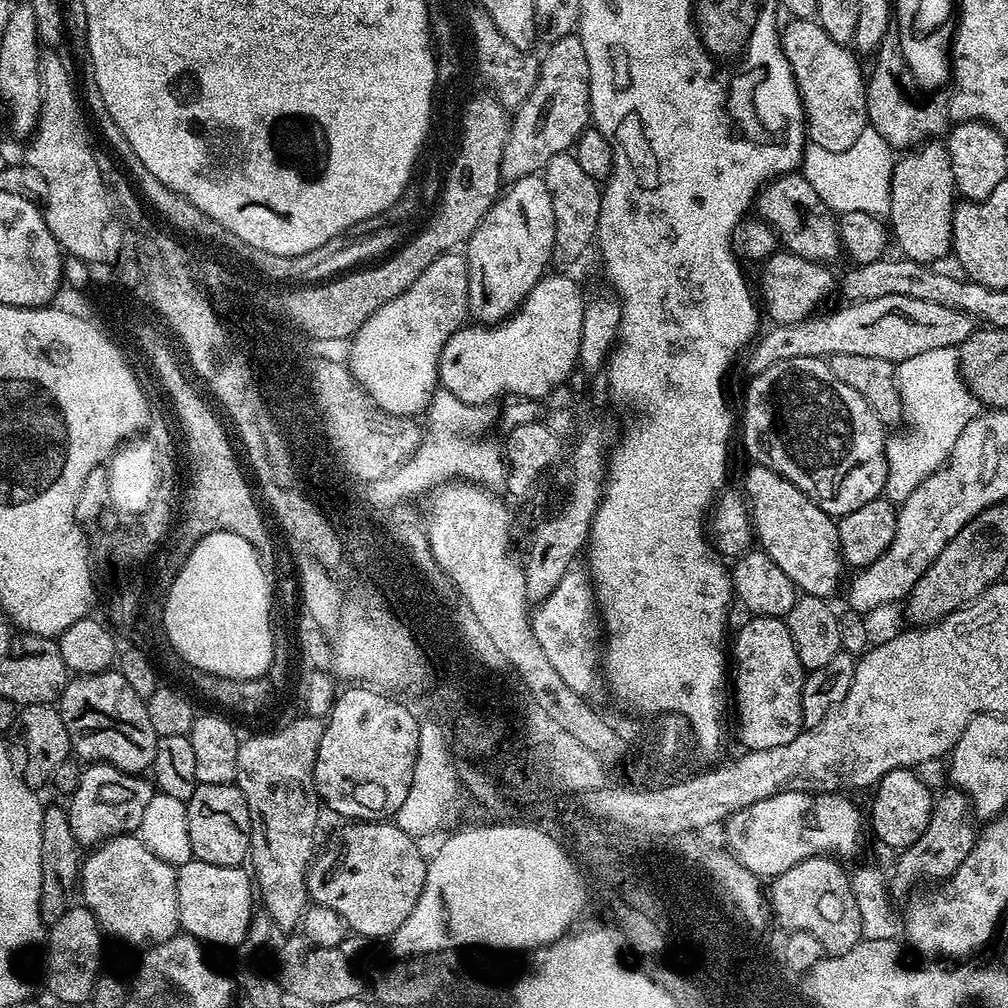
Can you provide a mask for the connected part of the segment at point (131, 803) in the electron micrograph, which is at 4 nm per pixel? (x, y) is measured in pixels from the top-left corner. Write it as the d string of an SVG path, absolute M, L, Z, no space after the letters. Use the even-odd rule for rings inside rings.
M89 763L81 771L78 790L70 797L66 811L70 830L80 846L99 846L113 836L132 834L139 829L142 813L150 806L154 794L151 779L140 774L123 772L109 764Z

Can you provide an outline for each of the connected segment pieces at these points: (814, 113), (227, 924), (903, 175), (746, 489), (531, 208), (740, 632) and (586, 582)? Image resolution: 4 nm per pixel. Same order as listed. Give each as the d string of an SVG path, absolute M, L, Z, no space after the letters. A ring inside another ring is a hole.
M795 18L783 25L780 45L784 47L790 70L804 104L804 123L809 141L822 150L850 150L858 142L858 134L869 127L866 110L866 72L860 69L857 53L847 44L834 42L815 20Z
M195 858L179 865L176 868L176 889L181 929L208 946L221 944L228 948L231 944L243 945L254 915L254 880L244 870L240 866L210 865Z
M925 142L905 151L901 156L904 157L901 160L899 157L892 166L892 193L886 213L890 221L890 232L894 237L895 247L897 244L907 259L921 265L932 266L936 264L935 260L940 260L952 252L952 213L956 211L958 193L954 174L950 170L950 154L943 143Z
M753 463L751 467L744 476L742 491L752 514L752 527L759 547L774 562L778 562L782 574L786 574L786 578L790 578L790 582L803 595L832 598L840 584L840 571L845 571L846 568L840 554L840 530L837 521L786 478L758 463Z
M539 175L511 181L466 242L471 319L484 326L507 320L545 275L553 246L554 206L546 182Z
M779 616L748 618L736 632L736 645L733 648L731 645L730 656L736 659L736 736L741 745L748 749L751 744L780 746L790 742L805 723L802 697L806 669L798 658L798 650L794 650L794 638L790 638L787 623Z
M569 570L550 596L535 605L530 619L532 633L544 652L547 667L558 673L562 682L574 691L588 694L596 684L596 672L598 676L596 639L599 636L601 639L602 632L598 627L598 612L594 607L594 592L587 571Z

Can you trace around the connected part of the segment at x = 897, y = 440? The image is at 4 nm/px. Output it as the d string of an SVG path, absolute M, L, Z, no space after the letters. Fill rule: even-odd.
M955 348L930 350L915 358L904 360L898 366L898 387L902 405L902 420L908 429L904 436L896 436L887 441L888 486L887 499L902 502L924 481L924 479L952 453L958 434L976 416L980 415L982 405L973 396L960 374L960 362Z

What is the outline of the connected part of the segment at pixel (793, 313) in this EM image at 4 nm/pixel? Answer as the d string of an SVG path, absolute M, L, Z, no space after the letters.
M778 250L767 260L763 261L760 272L760 292L764 295L764 304L768 307L768 312L773 316L776 324L803 324L813 315L812 312L828 295L832 292L832 272L831 267L823 263L807 260L798 254L787 250Z

